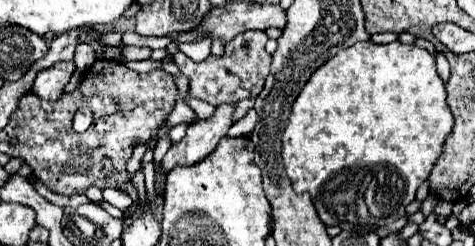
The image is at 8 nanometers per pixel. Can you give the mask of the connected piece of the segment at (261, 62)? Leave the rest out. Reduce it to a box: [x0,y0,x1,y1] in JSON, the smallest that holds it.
[172,31,270,105]

